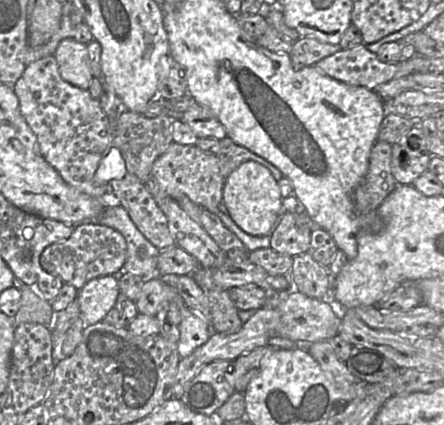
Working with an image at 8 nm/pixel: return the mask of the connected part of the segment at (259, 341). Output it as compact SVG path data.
M261 308L256 310L252 317L245 323L239 331L233 334L223 334L212 332L207 342L196 348L188 357L180 359L176 377L173 383L173 397L181 397L185 385L191 381L194 376L204 366L218 360L235 360L239 356L247 354L256 348L268 345L272 336L278 334L278 325L281 321L281 314L277 308Z

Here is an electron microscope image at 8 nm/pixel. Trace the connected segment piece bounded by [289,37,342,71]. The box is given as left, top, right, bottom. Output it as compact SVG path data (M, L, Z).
M300 37L300 39L293 44L289 56L293 69L299 71L304 67L313 66L320 60L340 50L342 49L339 44L332 45L322 43L312 37Z

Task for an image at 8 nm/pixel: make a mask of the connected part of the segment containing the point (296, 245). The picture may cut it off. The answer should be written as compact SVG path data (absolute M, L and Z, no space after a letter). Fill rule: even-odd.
M285 212L271 235L270 248L295 257L308 252L314 224L305 212Z

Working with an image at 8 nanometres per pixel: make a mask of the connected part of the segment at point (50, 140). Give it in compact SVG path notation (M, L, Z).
M53 55L29 64L14 84L21 115L37 137L39 150L63 180L78 191L95 198L112 195L108 182L97 183L95 175L110 151L114 133L110 119L88 90L64 81Z

